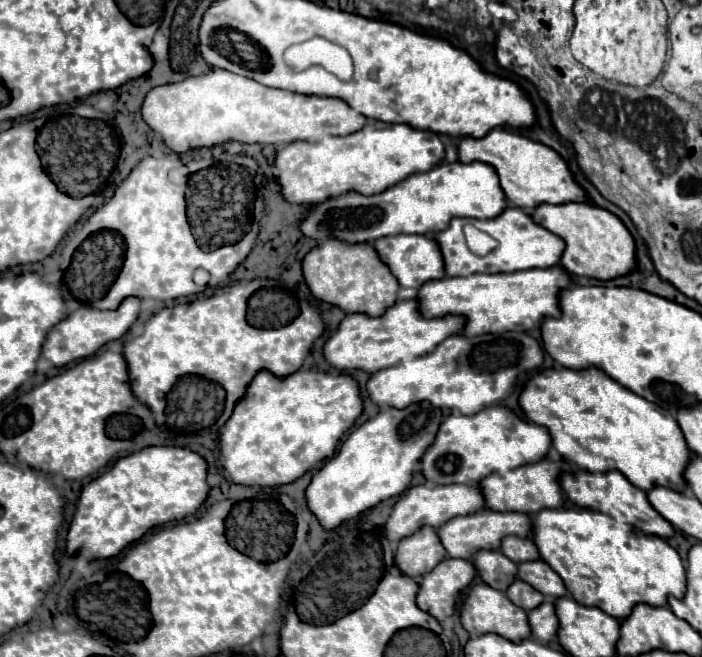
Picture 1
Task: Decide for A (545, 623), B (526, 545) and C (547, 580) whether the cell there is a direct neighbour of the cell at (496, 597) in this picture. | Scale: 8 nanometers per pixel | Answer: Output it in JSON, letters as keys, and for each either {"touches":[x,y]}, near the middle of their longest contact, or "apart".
{"A":{"touches":[529,625]},"B":"apart","C":"apart"}

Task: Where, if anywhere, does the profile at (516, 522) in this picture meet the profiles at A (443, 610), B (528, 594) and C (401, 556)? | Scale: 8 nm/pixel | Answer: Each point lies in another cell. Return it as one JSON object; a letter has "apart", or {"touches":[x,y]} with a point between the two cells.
{"A":{"touches":[458,558]},"B":"apart","C":{"touches":[440,542]}}

